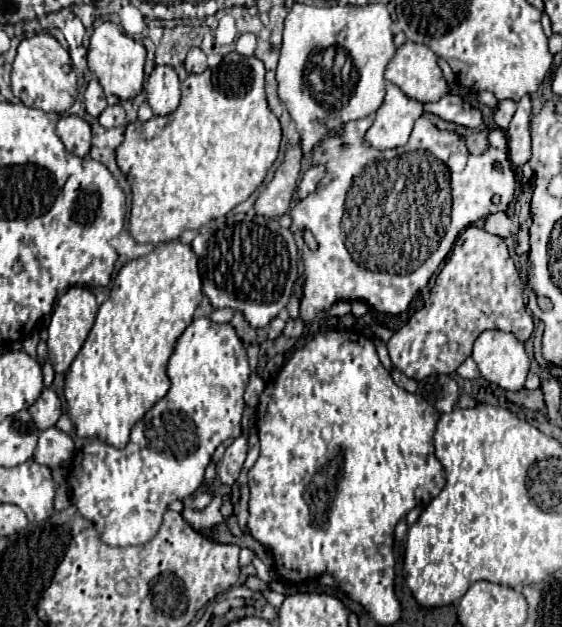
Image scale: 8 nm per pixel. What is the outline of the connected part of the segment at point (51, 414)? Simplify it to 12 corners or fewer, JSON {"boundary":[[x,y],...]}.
{"boundary":[[44,389],[28,413],[40,431],[62,413],[56,391]]}

